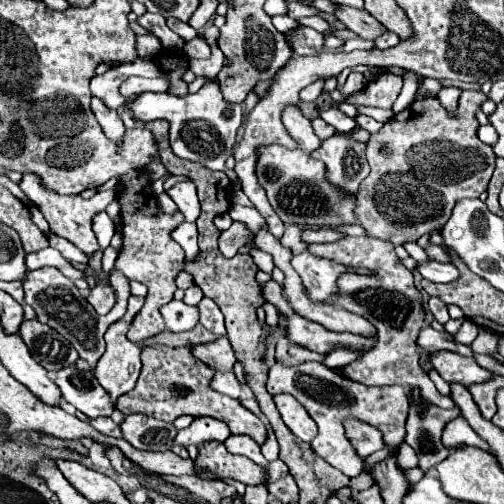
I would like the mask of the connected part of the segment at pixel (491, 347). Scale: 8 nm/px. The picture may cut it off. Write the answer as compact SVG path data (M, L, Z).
M480 329L480 335L476 337L476 341L472 343L472 349L474 353L482 353L482 355L488 355L492 351L496 351L498 347L498 335L492 335L488 329Z

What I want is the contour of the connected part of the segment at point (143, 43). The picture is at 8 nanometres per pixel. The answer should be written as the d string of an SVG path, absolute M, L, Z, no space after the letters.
M138 37L136 41L136 49L138 49L138 55L144 59L144 57L154 57L160 49L160 41L156 37Z

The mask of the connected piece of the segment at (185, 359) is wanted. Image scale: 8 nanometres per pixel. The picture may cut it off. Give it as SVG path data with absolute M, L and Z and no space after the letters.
M144 345L142 347L142 373L136 387L116 399L118 411L124 415L128 413L148 413L160 417L164 421L174 421L180 415L194 415L194 417L216 417L224 421L232 433L250 435L258 445L264 441L264 423L252 415L238 399L222 395L210 389L210 381L214 371L204 365L200 359L192 355L188 347L168 347L168 345Z

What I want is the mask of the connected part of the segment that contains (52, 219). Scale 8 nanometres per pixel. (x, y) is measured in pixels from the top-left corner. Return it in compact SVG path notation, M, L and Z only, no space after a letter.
M24 175L22 177L22 183L20 183L20 189L40 207L40 211L44 213L44 217L48 219L50 223L50 229L60 235L60 237L66 237L68 241L72 241L74 245L78 245L84 253L94 253L94 231L92 231L92 223L90 223L90 199L82 199L80 195L74 195L74 197L68 197L68 195L58 195L58 193L48 193L38 177L32 177L32 175Z

